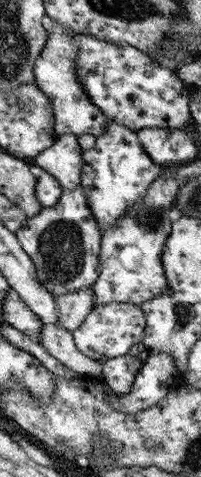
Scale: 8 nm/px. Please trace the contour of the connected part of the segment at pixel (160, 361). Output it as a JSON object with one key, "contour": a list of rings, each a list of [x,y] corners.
{"contour":[[[151,353],[134,377],[128,394],[111,394],[106,402],[117,411],[136,413],[165,398],[183,376],[176,375],[174,359],[168,353]]]}

